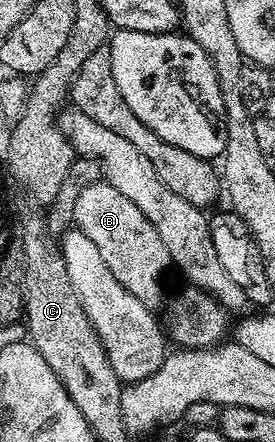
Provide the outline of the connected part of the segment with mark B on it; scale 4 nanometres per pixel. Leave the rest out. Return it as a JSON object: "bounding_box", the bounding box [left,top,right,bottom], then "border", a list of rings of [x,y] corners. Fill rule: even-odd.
{"bounding_box":[74,181,170,309],"border":[[[101,181],[82,189],[82,197],[78,197],[76,202],[74,223],[79,231],[90,237],[90,241],[94,241],[110,273],[114,273],[114,277],[118,277],[118,281],[138,297],[138,301],[153,309],[165,302],[163,275],[170,267],[166,245],[162,243],[162,237],[158,237],[158,229],[146,221],[138,205],[122,197],[122,193],[109,183]]]}

